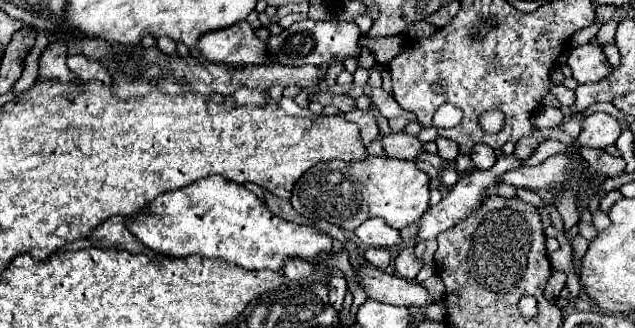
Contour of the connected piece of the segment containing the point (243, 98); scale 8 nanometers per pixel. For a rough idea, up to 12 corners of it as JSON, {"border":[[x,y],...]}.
{"border":[[244,86],[232,94],[238,106],[266,104],[262,90],[248,90]]}

